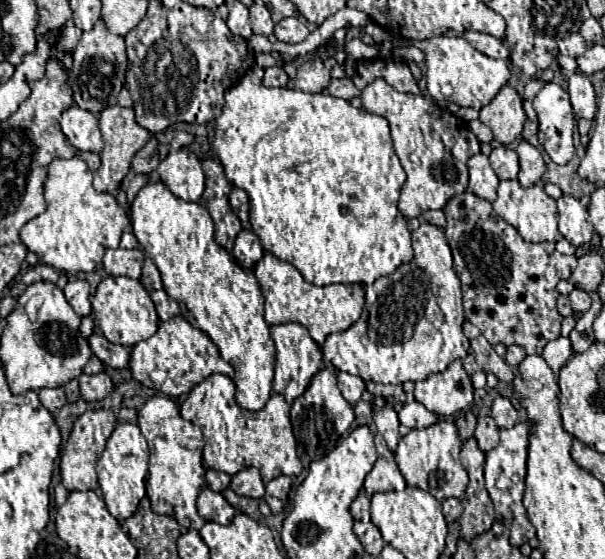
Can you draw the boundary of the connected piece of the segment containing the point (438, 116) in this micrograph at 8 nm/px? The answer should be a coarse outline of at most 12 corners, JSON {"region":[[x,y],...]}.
{"region":[[385,79],[361,93],[389,121],[405,219],[467,189],[463,119]]}

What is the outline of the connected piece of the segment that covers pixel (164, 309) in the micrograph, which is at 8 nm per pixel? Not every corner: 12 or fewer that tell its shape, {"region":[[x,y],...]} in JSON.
{"region":[[165,290],[150,296],[161,321],[181,313],[177,301],[167,297]]}

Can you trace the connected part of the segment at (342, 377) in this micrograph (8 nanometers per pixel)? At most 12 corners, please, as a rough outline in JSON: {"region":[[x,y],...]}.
{"region":[[339,373],[339,389],[351,405],[365,391],[363,379]]}

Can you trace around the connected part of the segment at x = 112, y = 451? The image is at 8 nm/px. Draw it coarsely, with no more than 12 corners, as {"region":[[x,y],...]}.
{"region":[[119,423],[97,461],[103,501],[117,521],[146,496],[149,449]]}

